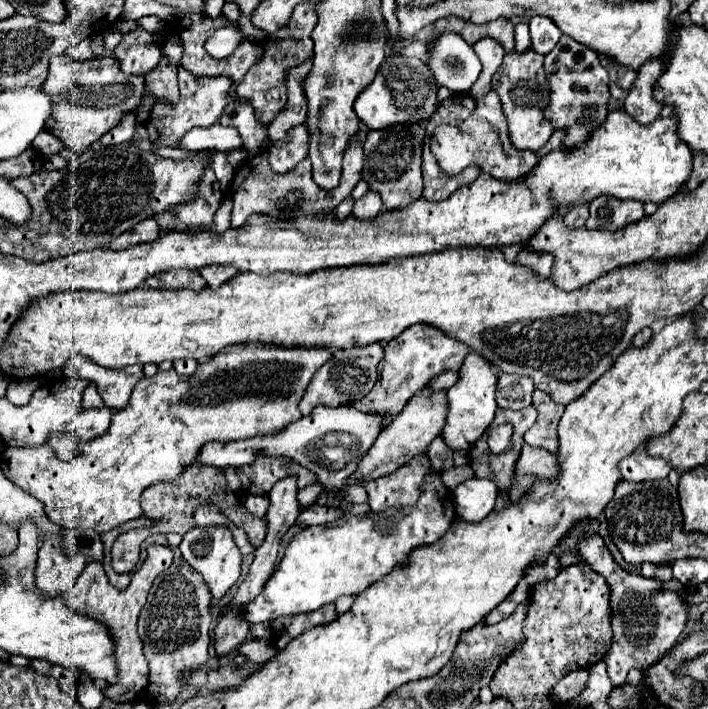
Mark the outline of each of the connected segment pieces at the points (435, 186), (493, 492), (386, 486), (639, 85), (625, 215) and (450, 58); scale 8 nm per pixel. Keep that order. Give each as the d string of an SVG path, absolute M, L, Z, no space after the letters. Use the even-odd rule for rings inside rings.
M425 139L425 147L423 147L423 181L425 181L425 189L423 189L423 197L429 201L443 201L447 199L455 189L473 183L479 175L479 167L477 165L469 165L465 171L461 171L459 175L445 175L445 171L439 169L437 159L433 157L431 149L429 149L429 139Z
M467 479L463 481L455 491L453 491L453 503L455 511L465 519L465 521L481 521L485 519L495 505L497 497L497 487L489 479Z
M427 453L413 457L409 463L401 465L397 471L383 475L381 479L359 481L367 491L367 503L371 513L381 513L389 507L409 507L415 505L421 495L421 479L433 471Z
M653 59L647 61L639 73L637 79L625 99L625 111L641 125L649 125L659 117L659 111L663 109L663 103L657 103L653 99L653 87L657 77L663 73L663 61Z
M599 197L589 203L589 219L585 223L587 229L603 229L603 231L619 231L631 223L643 219L643 203L639 201L621 201L613 197Z
M445 33L437 43L427 45L427 67L439 87L455 93L467 93L481 73L481 63L473 47L459 39L459 35Z

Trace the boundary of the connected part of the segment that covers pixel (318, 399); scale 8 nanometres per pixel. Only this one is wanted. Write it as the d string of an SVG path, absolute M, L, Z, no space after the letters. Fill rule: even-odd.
M373 343L367 347L351 347L351 349L337 349L333 353L333 357L317 371L317 375L313 375L301 403L299 409L303 415L309 415L309 411L313 411L313 407L325 405L325 407L339 407L343 403L349 401L357 401L361 397L365 397L373 383L377 381L377 363L383 359L383 345L381 343Z

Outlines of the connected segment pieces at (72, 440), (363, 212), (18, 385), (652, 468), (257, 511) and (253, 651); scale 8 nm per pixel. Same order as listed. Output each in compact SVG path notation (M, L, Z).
M61 433L61 435L53 435L49 439L49 445L55 449L57 457L61 457L61 459L73 459L73 455L79 451L81 439L77 439L77 435Z
M369 191L361 199L357 199L355 207L353 207L353 215L359 217L359 219L373 219L381 211L383 211L383 203L381 203L381 197L375 191Z
M21 379L21 381L11 381L7 387L5 397L13 405L27 405L33 391L39 387L37 379Z
M635 451L619 463L619 471L621 471L621 481L643 483L667 477L671 467L663 459L651 457L645 451Z
M248 494L244 500L245 508L259 518L265 518L269 506L267 495Z
M251 639L251 641L247 641L239 647L239 653L247 655L247 659L261 665L277 653L277 647L273 647L273 643L267 641L267 639Z

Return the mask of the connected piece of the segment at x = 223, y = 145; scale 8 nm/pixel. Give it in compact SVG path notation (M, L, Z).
M215 123L211 127L193 127L185 137L181 139L181 149L189 151L201 151L201 149L215 149L215 151L231 151L241 147L241 135L235 127L223 127L221 123Z

